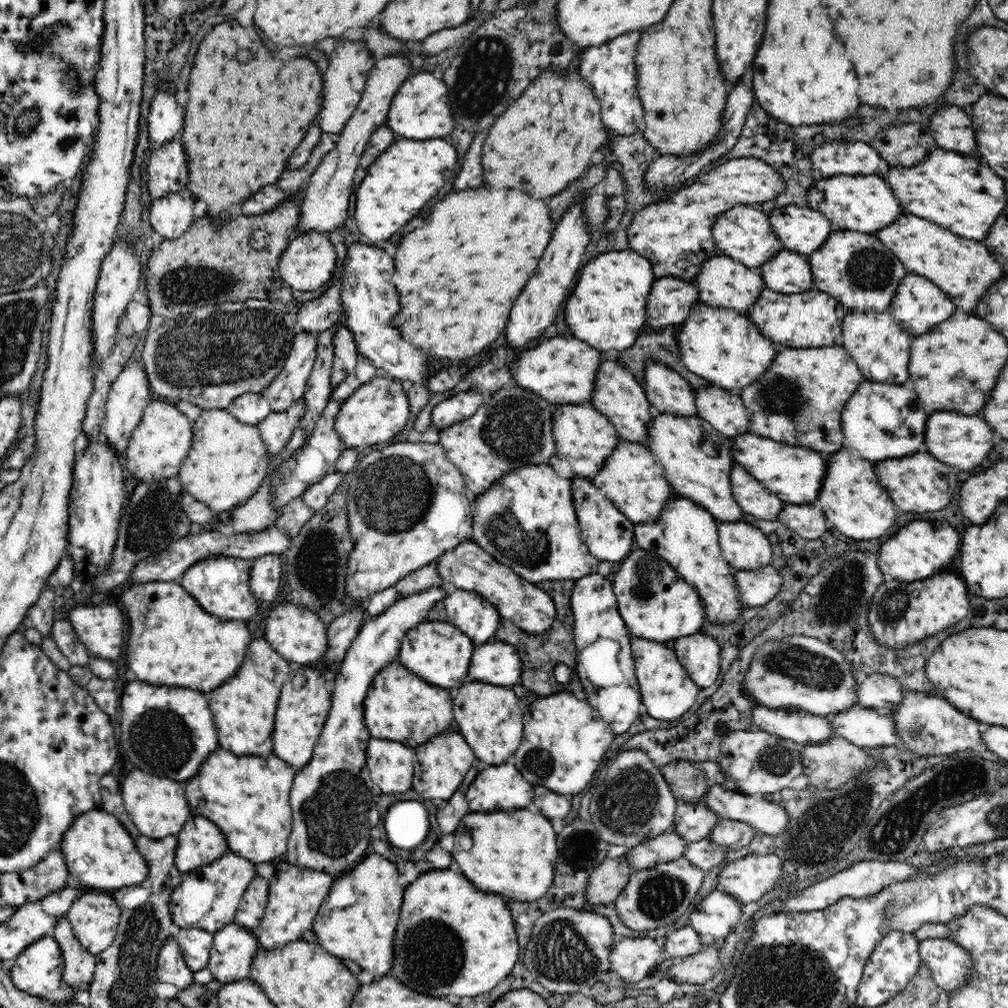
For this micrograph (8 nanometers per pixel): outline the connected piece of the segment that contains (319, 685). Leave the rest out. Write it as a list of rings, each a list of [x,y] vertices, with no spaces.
[[[291,664],[288,680],[282,685],[279,704],[273,719],[272,750],[280,760],[299,770],[312,758],[323,726],[331,709],[331,696],[326,688],[326,678],[307,665]]]

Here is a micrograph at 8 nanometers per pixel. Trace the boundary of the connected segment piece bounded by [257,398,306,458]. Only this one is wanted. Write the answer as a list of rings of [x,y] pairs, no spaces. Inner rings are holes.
[[[302,398],[285,411],[272,411],[263,422],[257,424],[270,458],[284,452],[286,444],[296,431],[298,422],[304,417],[304,412],[306,412],[306,403]]]

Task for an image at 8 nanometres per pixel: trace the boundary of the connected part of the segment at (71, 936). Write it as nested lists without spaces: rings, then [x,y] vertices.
[[[60,916],[54,921],[53,938],[60,945],[63,959],[62,980],[74,985],[76,991],[89,989],[95,976],[95,955],[88,952],[76,939],[72,924],[66,916]]]

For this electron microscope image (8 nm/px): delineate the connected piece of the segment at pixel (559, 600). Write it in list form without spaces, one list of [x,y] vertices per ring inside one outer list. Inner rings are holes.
[[[551,579],[540,582],[538,584],[540,588],[544,589],[544,592],[548,593],[553,600],[554,606],[554,620],[549,626],[549,629],[540,631],[539,633],[530,633],[524,631],[521,627],[516,626],[511,620],[506,618],[500,618],[500,622],[497,623],[496,634],[498,638],[496,640],[504,640],[504,642],[510,642],[510,645],[516,649],[518,655],[520,655],[522,661],[521,670],[521,682],[530,688],[532,692],[538,692],[538,694],[556,694],[556,692],[574,692],[576,688],[580,690],[580,678],[576,673],[576,645],[573,633],[573,612],[571,609],[571,594],[572,589],[575,588],[574,580],[552,581]],[[557,664],[566,664],[572,670],[572,676],[569,680],[568,686],[566,684],[560,684],[554,678],[554,667]]]

